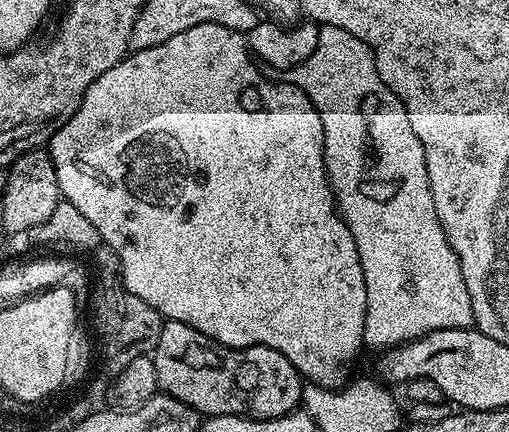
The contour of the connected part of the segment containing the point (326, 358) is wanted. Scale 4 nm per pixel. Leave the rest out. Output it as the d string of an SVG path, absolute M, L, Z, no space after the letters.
M217 23L196 25L170 37L170 41L162 41L162 45L125 55L114 69L106 69L86 89L82 105L78 105L67 123L52 133L50 154L58 173L60 194L94 224L103 246L116 254L125 289L146 301L165 320L182 321L182 325L190 325L190 329L198 329L198 333L227 347L278 349L309 384L339 389L349 382L348 362L364 347L366 281L362 277L358 245L354 245L350 229L338 214L336 197L328 180L322 117L302 89L271 83L256 65L245 32L226 29Z

